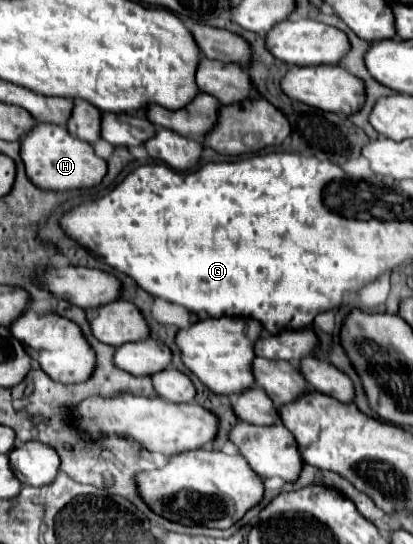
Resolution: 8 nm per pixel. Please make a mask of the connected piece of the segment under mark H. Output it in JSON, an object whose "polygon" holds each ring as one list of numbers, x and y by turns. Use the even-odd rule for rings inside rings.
{"polygon":[[37,123,31,131,25,133,25,137,19,143,27,177,41,189,65,191,65,189,93,187,99,185,103,175,107,173,105,159,97,157,89,143,69,135,69,131,63,125]]}

